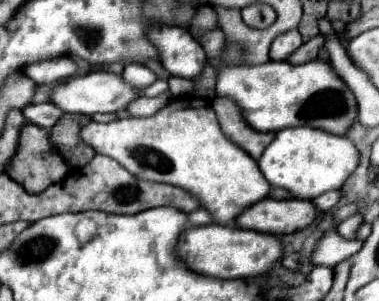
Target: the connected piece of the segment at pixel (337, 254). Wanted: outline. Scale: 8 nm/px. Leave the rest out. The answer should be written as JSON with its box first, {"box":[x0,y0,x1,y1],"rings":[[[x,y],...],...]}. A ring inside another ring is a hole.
{"box":[310,229,362,267],"rings":[[[330,229],[314,245],[312,255],[310,255],[310,261],[312,261],[314,267],[316,265],[334,267],[340,261],[344,261],[348,255],[356,253],[360,247],[362,247],[362,241],[348,241],[336,229]]]}

